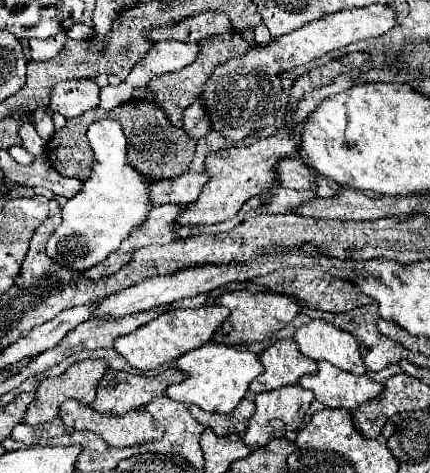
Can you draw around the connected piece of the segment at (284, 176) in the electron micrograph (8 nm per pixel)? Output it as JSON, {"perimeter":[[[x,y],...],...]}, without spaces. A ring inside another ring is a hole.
{"perimeter":[[[284,157],[276,163],[276,177],[280,187],[288,189],[314,189],[314,173],[300,165],[298,157]]]}

